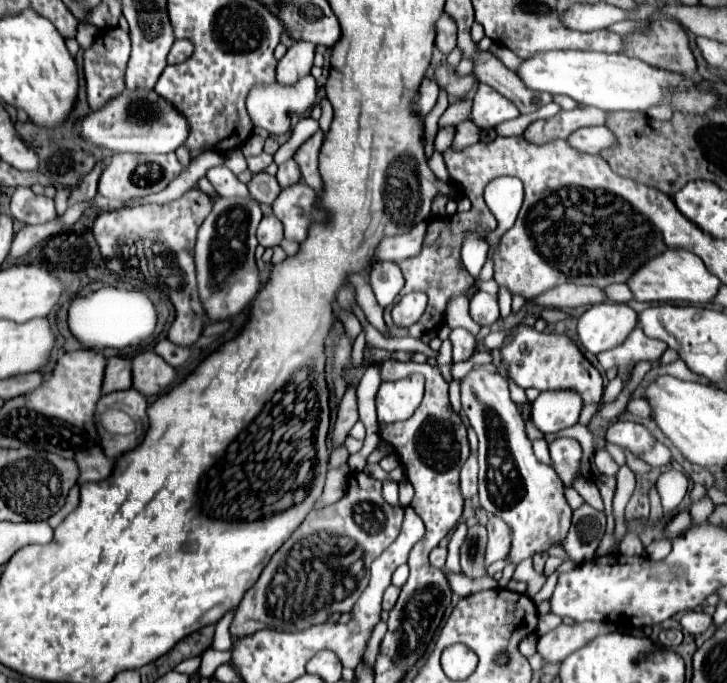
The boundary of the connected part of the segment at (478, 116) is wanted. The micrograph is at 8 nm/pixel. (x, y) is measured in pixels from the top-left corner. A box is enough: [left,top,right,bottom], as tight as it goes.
[470,84,520,130]

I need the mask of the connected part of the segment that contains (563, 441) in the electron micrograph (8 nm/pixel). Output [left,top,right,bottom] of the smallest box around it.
[550,438,582,488]

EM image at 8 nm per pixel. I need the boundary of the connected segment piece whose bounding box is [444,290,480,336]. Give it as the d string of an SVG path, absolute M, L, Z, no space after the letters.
M468 290L462 292L462 294L458 294L452 302L448 302L448 306L446 306L446 320L444 320L444 322L446 322L450 328L462 326L462 328L466 328L468 332L472 332L472 334L476 336L478 330L480 330L480 326L472 320L468 302L470 302Z

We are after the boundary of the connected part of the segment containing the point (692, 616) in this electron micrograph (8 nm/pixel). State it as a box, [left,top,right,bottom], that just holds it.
[680,612,710,636]

